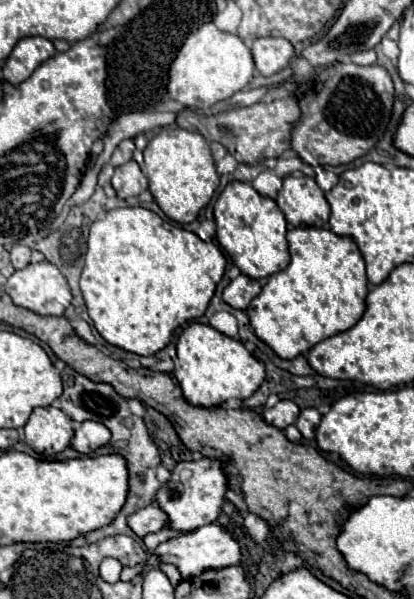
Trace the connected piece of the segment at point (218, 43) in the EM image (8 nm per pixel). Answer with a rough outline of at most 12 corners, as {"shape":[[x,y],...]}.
{"shape":[[207,23],[185,39],[167,95],[207,109],[245,89],[251,49]]}

